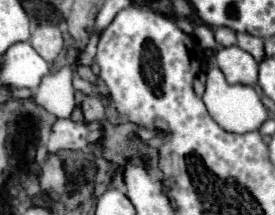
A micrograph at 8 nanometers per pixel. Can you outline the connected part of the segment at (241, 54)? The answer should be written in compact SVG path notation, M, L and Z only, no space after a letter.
M238 46L220 48L216 54L216 66L222 70L228 84L254 86L258 82L256 60Z

